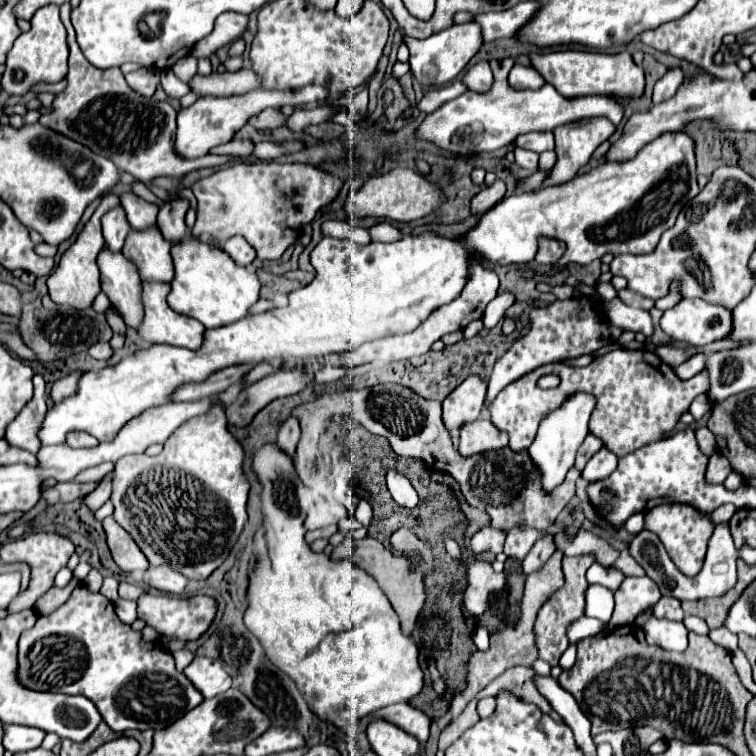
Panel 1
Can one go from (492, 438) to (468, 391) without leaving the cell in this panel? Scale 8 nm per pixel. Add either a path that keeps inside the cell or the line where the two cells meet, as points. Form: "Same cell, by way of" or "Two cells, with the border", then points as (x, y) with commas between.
Two cells, with the border (459, 444), (461, 428), (464, 428), (468, 423), (475, 422), (475, 420), (480, 419), (480, 417)

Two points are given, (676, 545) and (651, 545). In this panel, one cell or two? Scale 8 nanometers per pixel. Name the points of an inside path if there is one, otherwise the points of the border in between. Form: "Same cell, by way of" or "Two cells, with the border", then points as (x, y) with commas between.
Two cells, with the border (644, 529), (656, 532), (660, 536), (661, 542), (665, 545), (671, 560), (682, 572)

